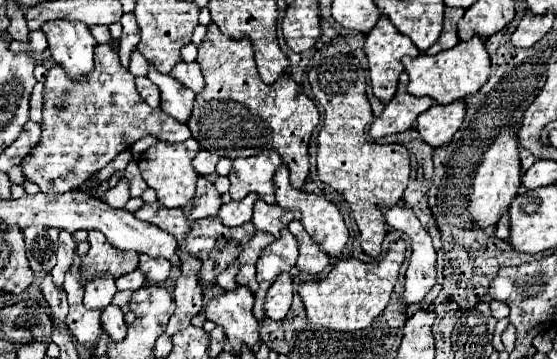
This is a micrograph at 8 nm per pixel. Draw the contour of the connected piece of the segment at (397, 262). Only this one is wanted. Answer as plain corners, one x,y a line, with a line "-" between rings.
395,241
391,243
389,253
377,263
361,263
359,259
339,259
327,277
319,281
301,283
299,295
303,299
309,323
341,333
369,327
373,319
379,317
387,307
403,259
405,241

